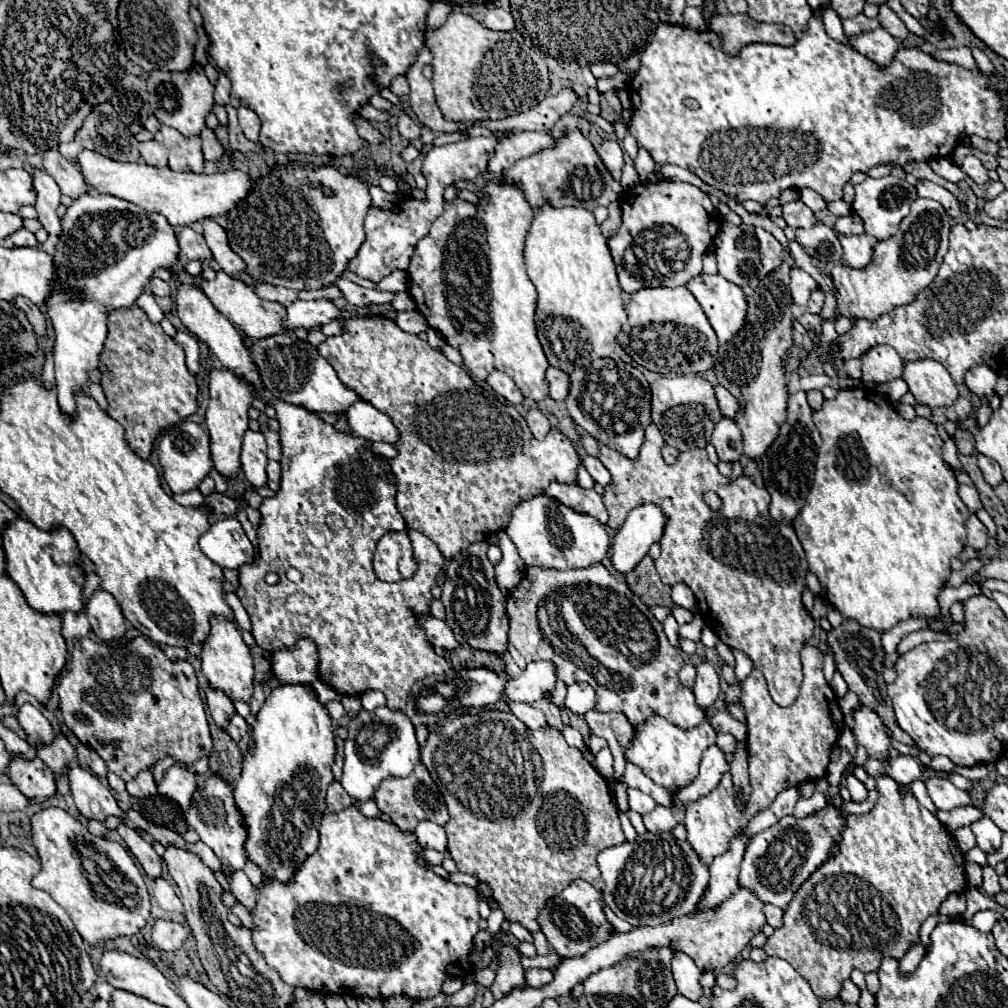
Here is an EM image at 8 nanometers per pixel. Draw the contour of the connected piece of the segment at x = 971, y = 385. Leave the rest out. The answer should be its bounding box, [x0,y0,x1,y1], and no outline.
[965,366,997,398]

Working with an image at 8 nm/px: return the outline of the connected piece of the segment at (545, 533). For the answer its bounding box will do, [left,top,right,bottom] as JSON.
[505,494,609,570]

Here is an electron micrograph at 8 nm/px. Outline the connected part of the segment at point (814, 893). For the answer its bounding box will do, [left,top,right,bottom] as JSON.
[763,774,967,1000]

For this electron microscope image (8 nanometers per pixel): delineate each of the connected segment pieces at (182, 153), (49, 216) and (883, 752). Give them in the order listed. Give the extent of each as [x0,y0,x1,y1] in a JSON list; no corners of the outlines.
[[153,126,203,172],[31,168,61,236],[853,706,889,760]]

